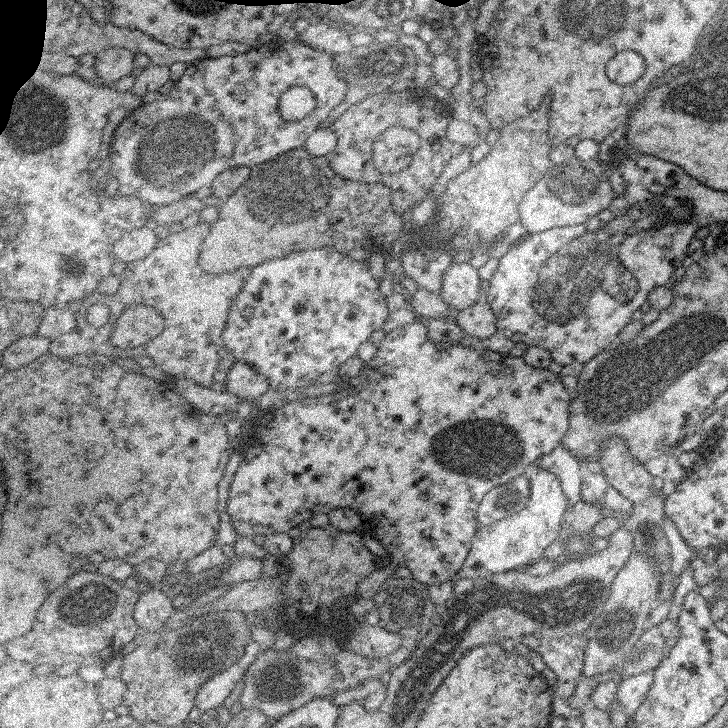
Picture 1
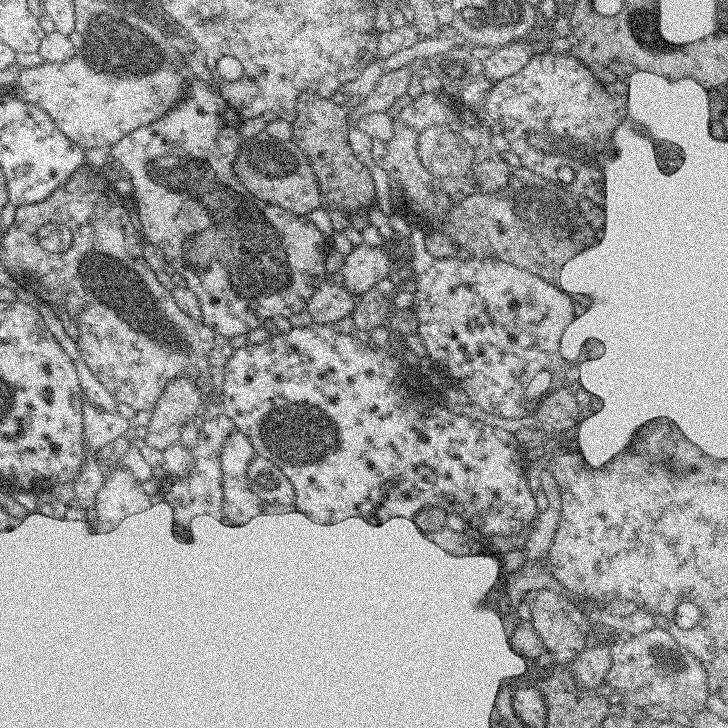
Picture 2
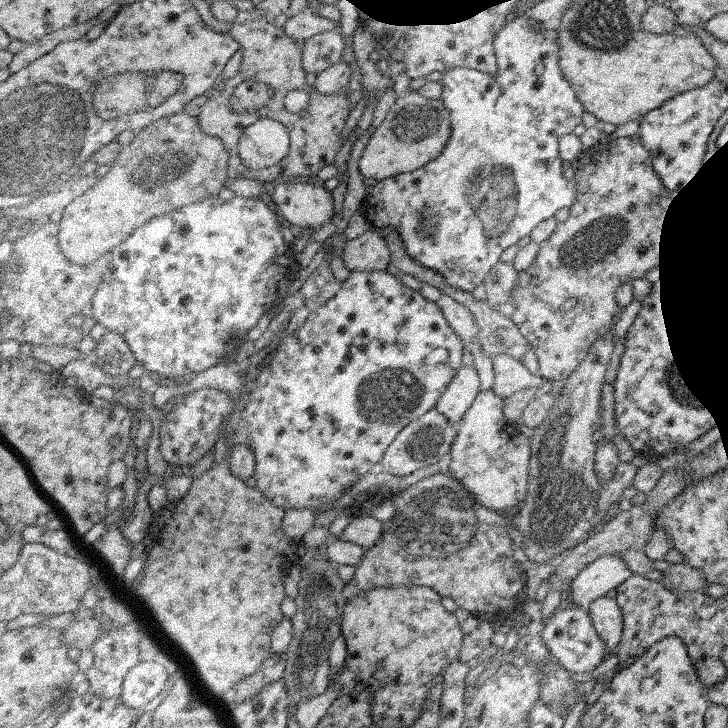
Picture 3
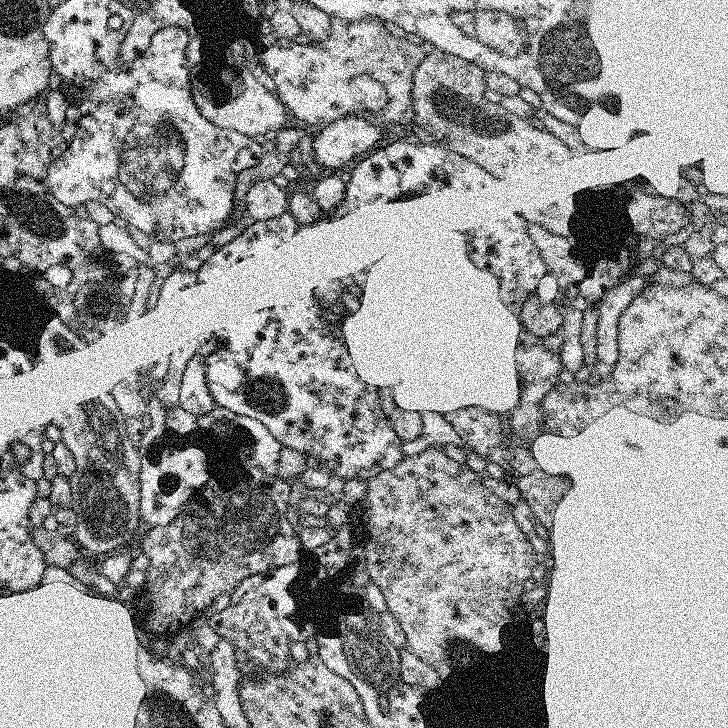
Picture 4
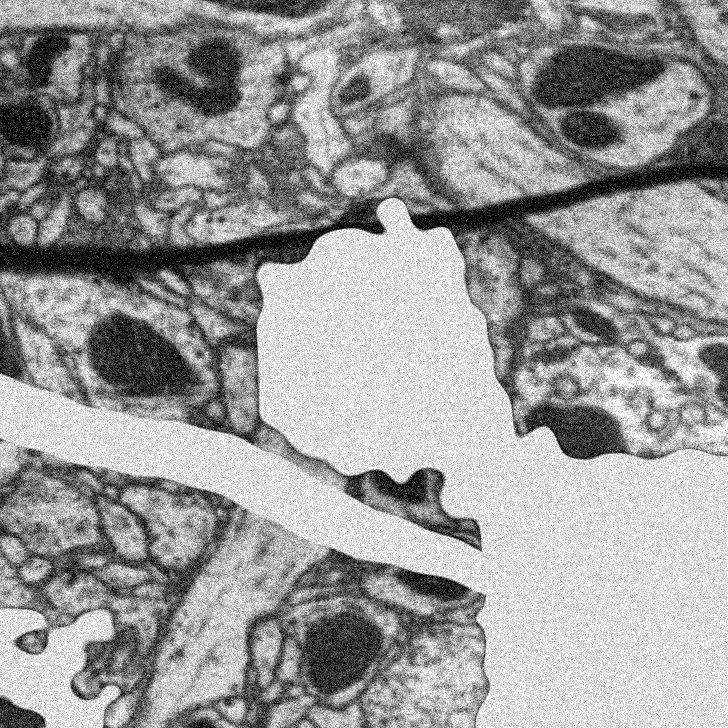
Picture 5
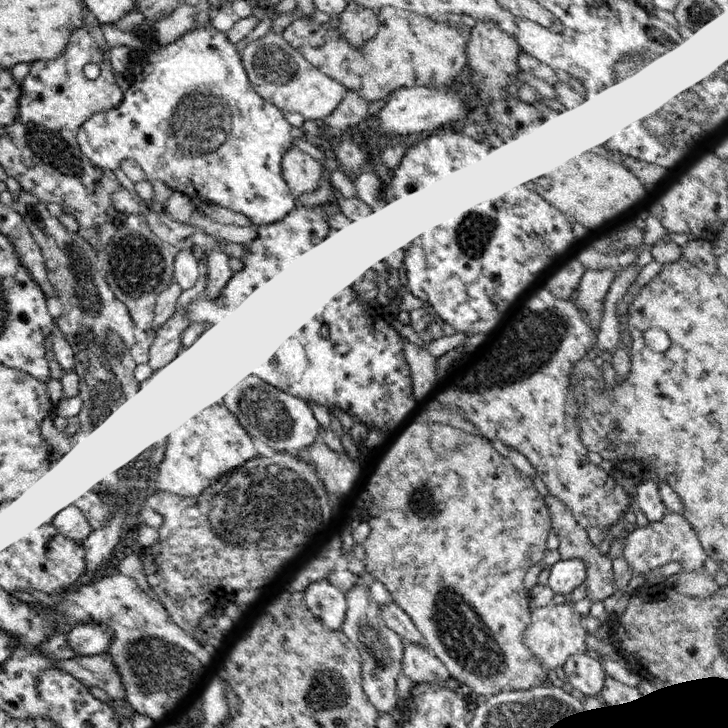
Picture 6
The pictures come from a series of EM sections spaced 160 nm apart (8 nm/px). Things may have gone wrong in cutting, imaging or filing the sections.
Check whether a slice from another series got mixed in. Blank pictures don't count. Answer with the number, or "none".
5

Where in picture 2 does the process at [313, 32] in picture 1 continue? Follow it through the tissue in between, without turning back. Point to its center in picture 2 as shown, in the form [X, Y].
[504, 63]

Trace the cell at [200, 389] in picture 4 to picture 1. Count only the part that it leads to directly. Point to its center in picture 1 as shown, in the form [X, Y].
[513, 542]

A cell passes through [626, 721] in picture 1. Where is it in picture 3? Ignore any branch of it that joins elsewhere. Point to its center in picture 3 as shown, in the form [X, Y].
[604, 575]

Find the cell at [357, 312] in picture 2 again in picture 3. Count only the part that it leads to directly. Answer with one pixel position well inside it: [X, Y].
[321, 285]

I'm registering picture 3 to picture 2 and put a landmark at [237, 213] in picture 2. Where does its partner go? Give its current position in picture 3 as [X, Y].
[462, 176]

